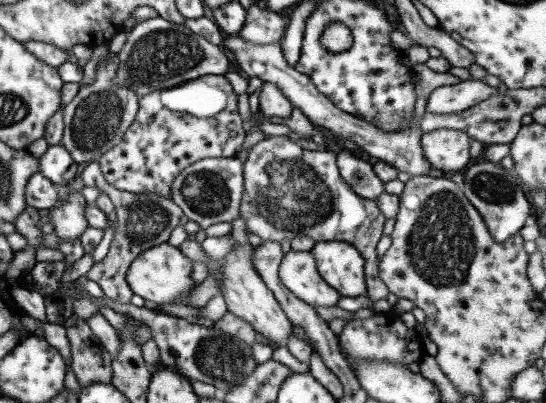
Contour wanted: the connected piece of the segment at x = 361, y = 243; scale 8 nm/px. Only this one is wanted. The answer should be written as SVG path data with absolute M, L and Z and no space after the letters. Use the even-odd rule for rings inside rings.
M265 136L248 150L246 158L242 160L244 190L238 214L243 218L247 230L255 233L263 241L281 242L281 239L309 237L315 243L333 240L353 245L364 260L366 296L372 303L377 302L389 294L387 287L379 278L378 259L375 254L375 244L381 238L385 218L379 212L375 201L365 200L349 189L338 172L335 156L336 152L331 150L302 149L297 140L292 141L287 136Z

